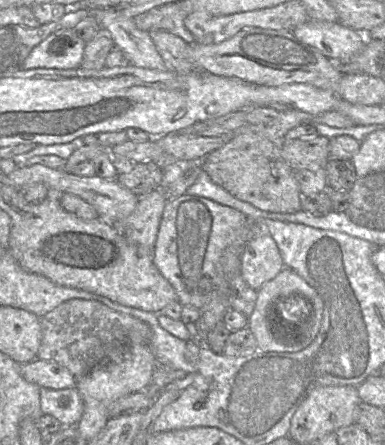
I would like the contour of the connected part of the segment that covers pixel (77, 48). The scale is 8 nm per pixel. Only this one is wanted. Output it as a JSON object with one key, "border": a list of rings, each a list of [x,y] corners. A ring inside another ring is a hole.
{"border":[[[75,28],[57,30],[33,48],[21,69],[77,69],[85,46]]]}

